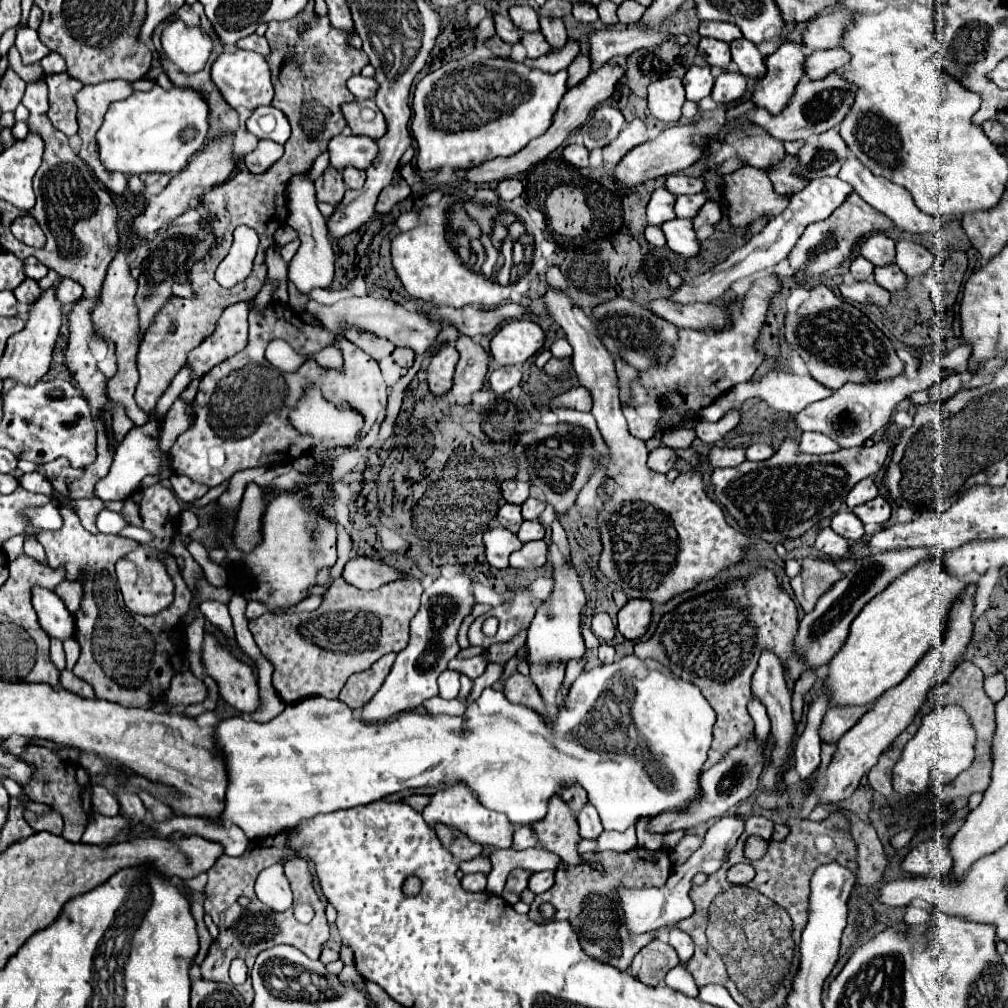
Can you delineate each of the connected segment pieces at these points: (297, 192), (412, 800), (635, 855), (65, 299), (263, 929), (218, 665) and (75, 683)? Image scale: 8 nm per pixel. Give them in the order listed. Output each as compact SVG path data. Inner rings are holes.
M295 175L285 191L287 197L287 207L289 207L289 217L287 223L297 229L299 239L301 239L301 247L295 253L295 257L289 261L289 281L297 287L299 293L309 295L309 291L313 287L329 287L333 281L333 249L331 249L331 241L327 239L327 227L325 227L325 219L317 209L317 201L315 201L315 187L311 181L303 179L301 175Z
M409 795L403 799L403 803L409 803L413 809L417 809L417 813L423 813L429 799L431 799L431 795Z
M635 847L627 853L605 851L605 853L583 853L581 857L585 859L585 863L581 863L581 865L565 865L565 861L561 861L557 865L553 887L541 895L535 895L535 901L531 903L531 909L529 909L529 919L535 923L543 921L539 917L537 907L543 901L553 903L557 909L555 919L567 919L573 925L573 929L579 935L581 949L585 953L589 953L589 957L595 957L601 963L609 963L611 967L625 971L625 969L629 969L635 953L641 947L645 947L649 941L653 941L661 933L665 933L667 929L657 929L657 933L639 933L639 935L627 933L623 917L621 917L619 901L617 901L617 889L619 887L645 889L645 887L665 885L669 873L673 869L669 851L665 851L665 849L649 851L645 847ZM591 863L601 863L603 871L597 871L595 867L591 867Z
M61 279L61 283L57 285L57 299L67 305L67 303L77 303L83 297L83 287L81 283L73 281L73 279Z
M281 833L277 835L277 843L269 845L267 841L259 841L259 843L251 843L249 849L241 855L241 857L229 857L223 855L209 871L209 881L205 885L205 913L209 913L219 929L217 939L213 939L209 953L205 955L203 963L199 965L201 975L209 981L221 981L221 983L229 983L229 963L235 957L241 957L247 967L251 969L255 963L255 957L263 951L269 949L271 945L279 945L279 943L287 943L293 945L297 949L301 949L305 955L319 959L323 943L329 939L329 925L325 919L325 905L321 901L321 897L317 895L317 891L313 889L313 875L309 873L309 863L303 857L297 857L291 847L289 847L289 835ZM285 861L285 873L287 879L291 881L291 891L293 891L293 907L299 903L309 903L315 909L315 917L311 923L299 923L293 915L293 907L287 909L285 913L273 913L269 911L257 897L253 891L253 883L259 875L259 871L263 871L267 865L273 863L281 863ZM245 895L251 899L249 907L239 907L237 897Z
M207 633L203 643L203 663L205 671L219 683L219 693L227 703L243 713L253 713L261 707L259 683L251 665L235 659Z
M67 671L67 679L61 679L61 681L59 681L59 685L61 685L63 689L69 689L71 693L81 695L81 697L95 697L93 687L91 687L89 683L81 681L79 677L75 677L71 671Z

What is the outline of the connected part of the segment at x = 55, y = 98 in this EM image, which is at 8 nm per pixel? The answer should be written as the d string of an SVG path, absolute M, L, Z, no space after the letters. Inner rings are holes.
M67 72L46 75L48 87L49 119L55 129L65 135L77 133L77 103L75 95L83 87L79 81L69 77Z

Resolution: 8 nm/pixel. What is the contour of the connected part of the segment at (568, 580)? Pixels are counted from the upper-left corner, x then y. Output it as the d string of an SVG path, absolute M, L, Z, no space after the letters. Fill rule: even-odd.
M563 561L553 569L555 589L547 601L537 609L529 629L527 629L527 655L521 659L527 665L567 665L569 661L579 661L585 657L585 641L581 635L581 619L587 607L587 593L577 575L577 567L571 561Z

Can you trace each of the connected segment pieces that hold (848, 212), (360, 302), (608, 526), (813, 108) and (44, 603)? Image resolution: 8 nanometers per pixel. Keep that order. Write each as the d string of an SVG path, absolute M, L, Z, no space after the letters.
M849 193L849 197L829 215L829 219L807 225L795 249L789 253L787 259L795 271L797 283L805 283L807 279L819 277L829 269L841 267L851 257L853 247L859 243L859 239L865 233L877 233L877 231L889 231L889 229L893 229L893 221L889 221L889 217L885 217L883 213L877 213L877 209L865 203L861 195Z
M367 295L367 297L341 299L333 305L321 305L317 301L309 300L306 309L313 319L319 321L319 325L325 331L335 335L335 339L345 337L345 333L341 333L341 329L345 329L345 325L357 325L357 329L365 329L381 339L387 339L395 347L411 347L415 351L415 357L421 357L423 353L433 349L437 343L437 335L441 333L441 325L433 325L433 321L429 321L429 317L425 317L425 313L407 311L401 303L395 303L393 299L375 299L375 297Z
M547 287L543 301L547 313L567 335L573 347L573 369L579 385L591 393L591 415L597 419L597 427L611 449L607 463L607 475L617 481L615 493L605 499L601 511L601 537L603 553L599 567L615 585L619 585L629 597L649 599L665 603L675 593L693 589L699 581L711 579L719 569L739 563L741 551L749 545L749 539L735 531L727 521L719 505L707 495L701 475L687 471L673 483L661 473L653 473L645 461L645 443L637 441L627 431L627 421L619 403L619 387L615 375L615 359L603 347L591 319L571 303L565 291Z
M843 71L829 73L829 77L823 77L823 81L813 81L803 77L797 85L793 99L789 101L783 113L773 117L765 109L755 109L755 113L749 115L749 119L781 141L795 141L795 139L807 141L809 137L815 137L835 125L841 125L845 113L849 113L849 109L853 107L853 85L849 85L845 77L841 77L841 73Z
M35 587L33 589L33 607L37 611L43 631L47 631L49 637L59 639L59 641L67 641L73 637L75 623L73 623L73 617L69 613L67 605L63 603L63 599L59 595L55 595L53 591L47 591L43 587Z

